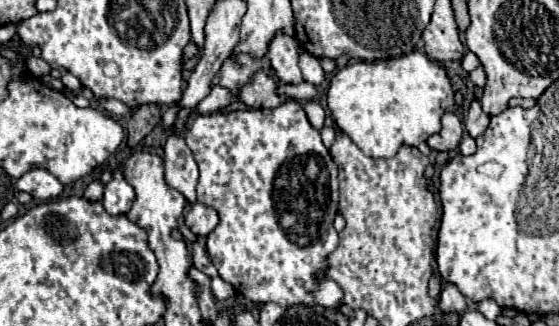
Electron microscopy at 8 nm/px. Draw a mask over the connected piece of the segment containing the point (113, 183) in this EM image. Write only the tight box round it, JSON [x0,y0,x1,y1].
[102,166,136,216]

